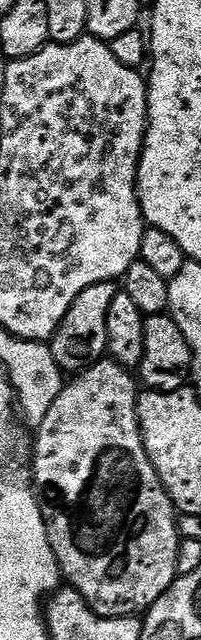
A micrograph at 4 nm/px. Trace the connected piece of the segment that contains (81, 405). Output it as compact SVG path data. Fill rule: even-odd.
M103 357L98 363L94 363L88 370L77 372L73 376L74 379L65 384L60 393L60 397L56 397L56 401L52 401L52 409L48 409L47 415L44 417L44 421L40 421L40 425L36 429L36 434L38 435L34 439L34 483L32 482L33 490L36 492L38 498L38 507L42 511L42 516L46 522L46 532L48 533L48 541L52 545L52 553L56 553L56 561L58 562L58 569L62 572L62 578L71 587L75 587L79 593L84 597L84 601L89 605L92 610L98 615L103 615L104 617L120 617L121 615L129 615L131 617L137 616L139 613L145 613L150 610L150 606L159 599L166 592L171 585L173 585L174 580L178 578L179 573L176 569L176 557L178 556L178 545L180 542L180 536L178 534L178 520L179 516L176 514L176 508L174 502L170 500L170 494L164 489L164 485L160 481L160 477L156 473L156 469L152 465L152 461L148 457L148 453L144 449L144 441L142 440L142 430L138 424L138 397L140 394L140 383L137 378L134 379L127 368L121 367L116 360L109 357Z

